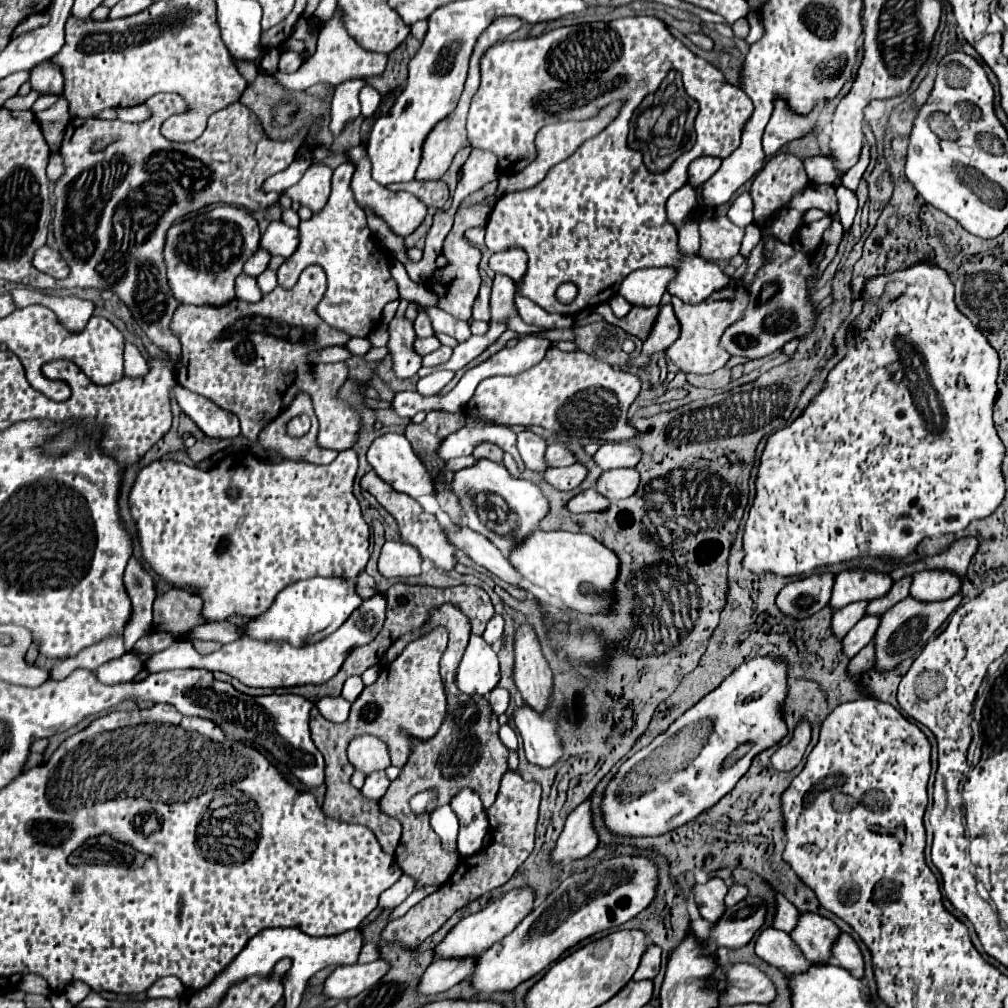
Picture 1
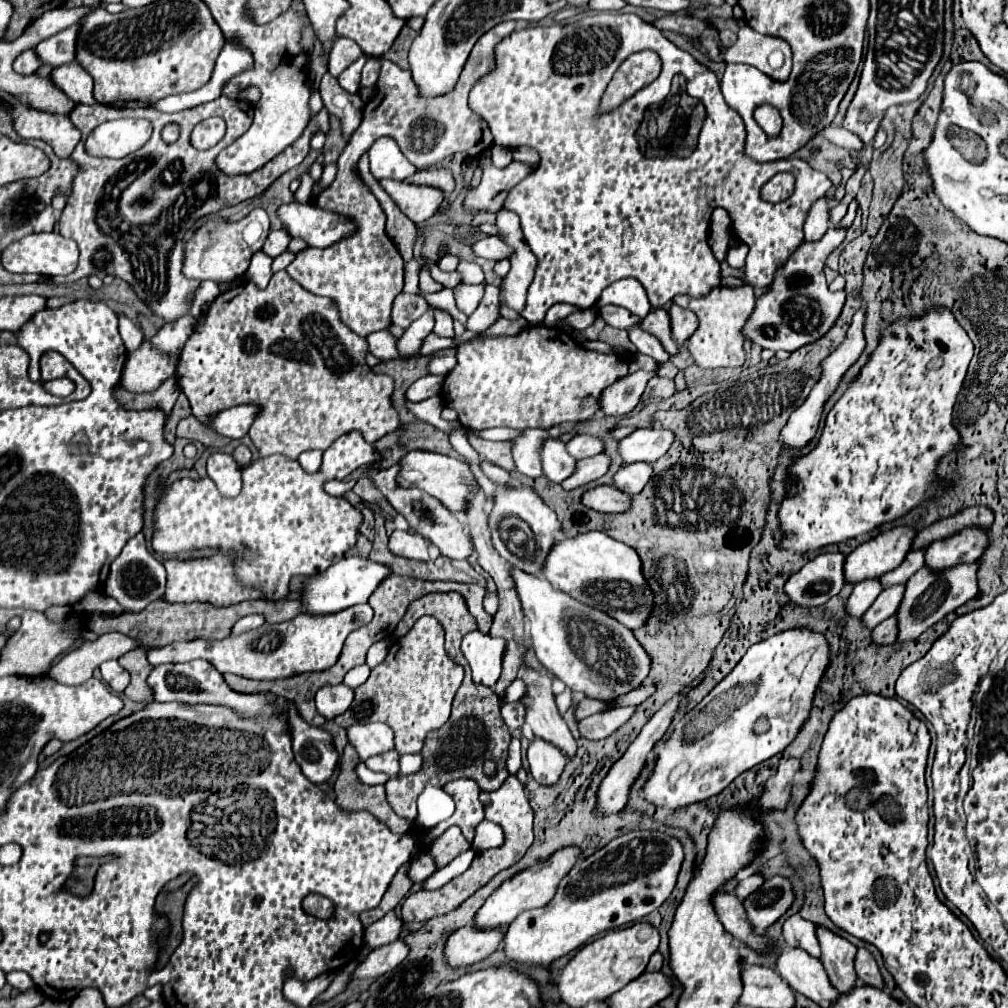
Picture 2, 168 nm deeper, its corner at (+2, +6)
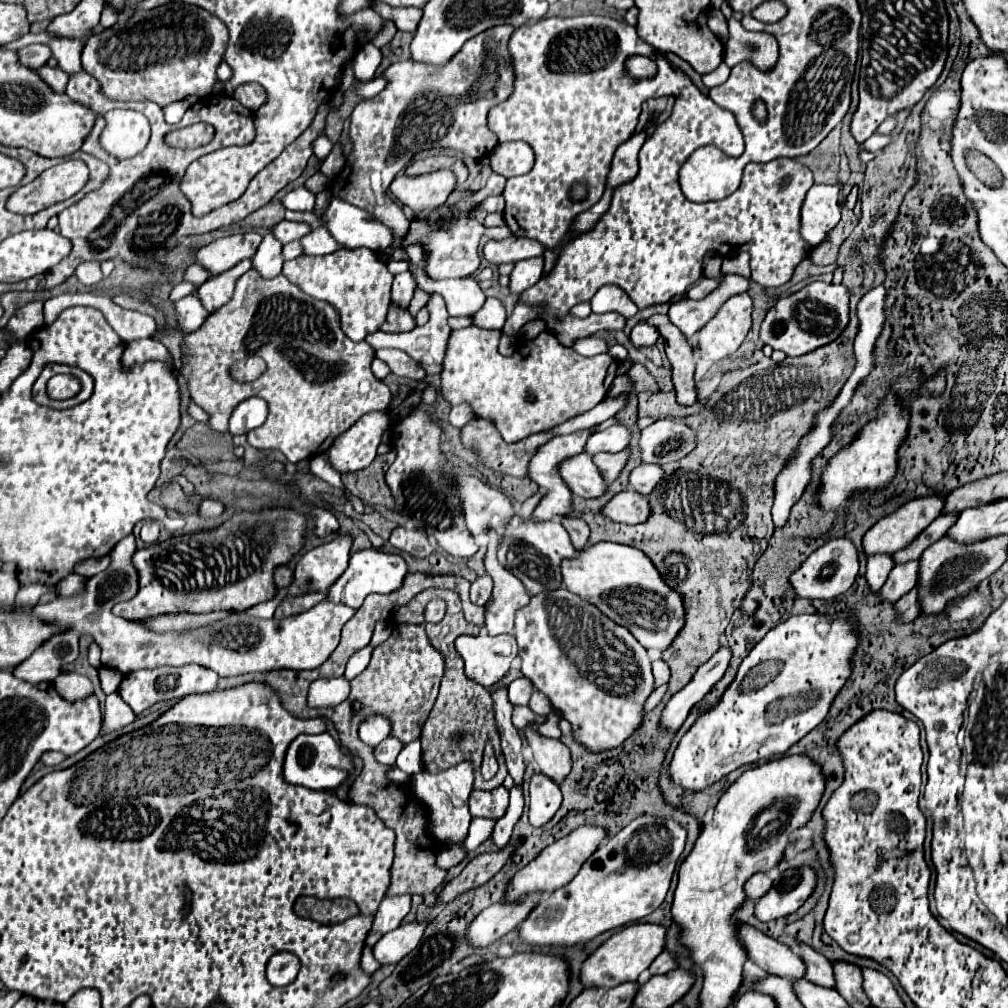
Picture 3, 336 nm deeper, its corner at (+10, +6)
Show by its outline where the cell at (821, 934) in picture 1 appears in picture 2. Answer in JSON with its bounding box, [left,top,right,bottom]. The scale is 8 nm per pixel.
[816,926,856,992]

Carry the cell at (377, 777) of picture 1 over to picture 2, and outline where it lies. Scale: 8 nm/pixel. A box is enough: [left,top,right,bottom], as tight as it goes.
[366,750,398,776]

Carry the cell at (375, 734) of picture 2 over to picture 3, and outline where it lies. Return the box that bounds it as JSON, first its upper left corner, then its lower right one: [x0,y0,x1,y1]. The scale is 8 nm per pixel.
[360,716,392,746]

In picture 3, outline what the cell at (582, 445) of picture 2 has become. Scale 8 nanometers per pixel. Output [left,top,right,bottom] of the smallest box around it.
[586,424,630,454]

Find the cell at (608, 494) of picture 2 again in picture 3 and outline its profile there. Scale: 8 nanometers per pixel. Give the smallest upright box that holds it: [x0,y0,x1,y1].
[604,490,652,524]

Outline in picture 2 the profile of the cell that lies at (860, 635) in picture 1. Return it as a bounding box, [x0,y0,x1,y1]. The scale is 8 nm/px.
[862,586,904,628]

